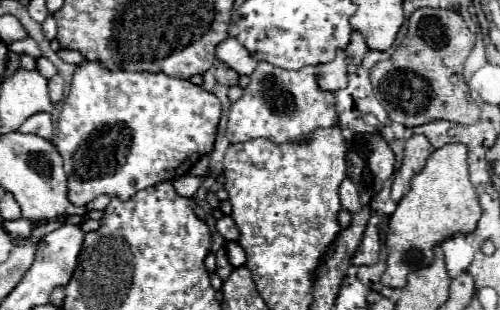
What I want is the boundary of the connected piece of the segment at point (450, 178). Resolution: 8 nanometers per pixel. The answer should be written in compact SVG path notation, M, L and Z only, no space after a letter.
M446 144L430 154L422 172L414 174L410 182L410 192L398 202L396 212L390 216L390 236L386 238L386 272L382 284L390 288L404 288L406 276L412 270L428 266L434 260L432 246L454 234L474 232L482 208L478 202L478 192L468 178L464 144Z

